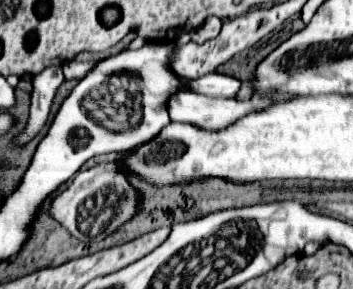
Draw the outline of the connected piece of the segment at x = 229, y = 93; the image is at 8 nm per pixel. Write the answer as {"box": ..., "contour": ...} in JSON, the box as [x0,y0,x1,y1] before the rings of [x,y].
{"box":[192,72,240,98],"contour":[[[212,72],[198,80],[192,80],[192,90],[212,98],[234,98],[234,94],[240,90],[240,82],[232,76]]]}

